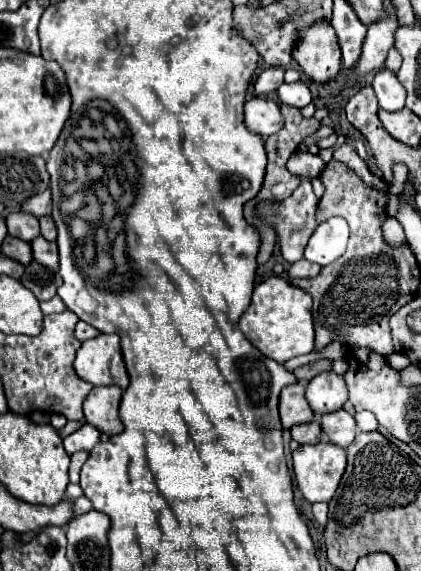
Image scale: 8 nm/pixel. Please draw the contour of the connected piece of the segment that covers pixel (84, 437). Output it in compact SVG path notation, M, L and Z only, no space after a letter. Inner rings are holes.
M84 422L76 432L72 432L70 436L64 438L64 448L70 456L78 450L90 452L98 444L98 440L100 440L100 432L94 426L90 426L88 422Z

